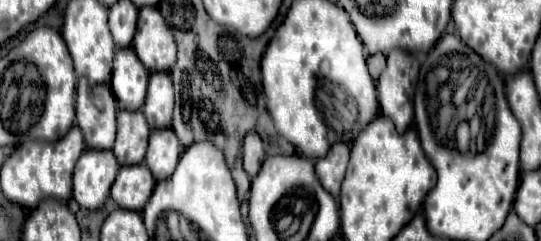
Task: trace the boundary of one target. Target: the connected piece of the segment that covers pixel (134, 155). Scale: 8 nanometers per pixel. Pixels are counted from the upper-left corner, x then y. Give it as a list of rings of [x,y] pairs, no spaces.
[[[118,112],[118,134],[112,148],[120,166],[140,164],[146,156],[150,128],[142,112]]]

